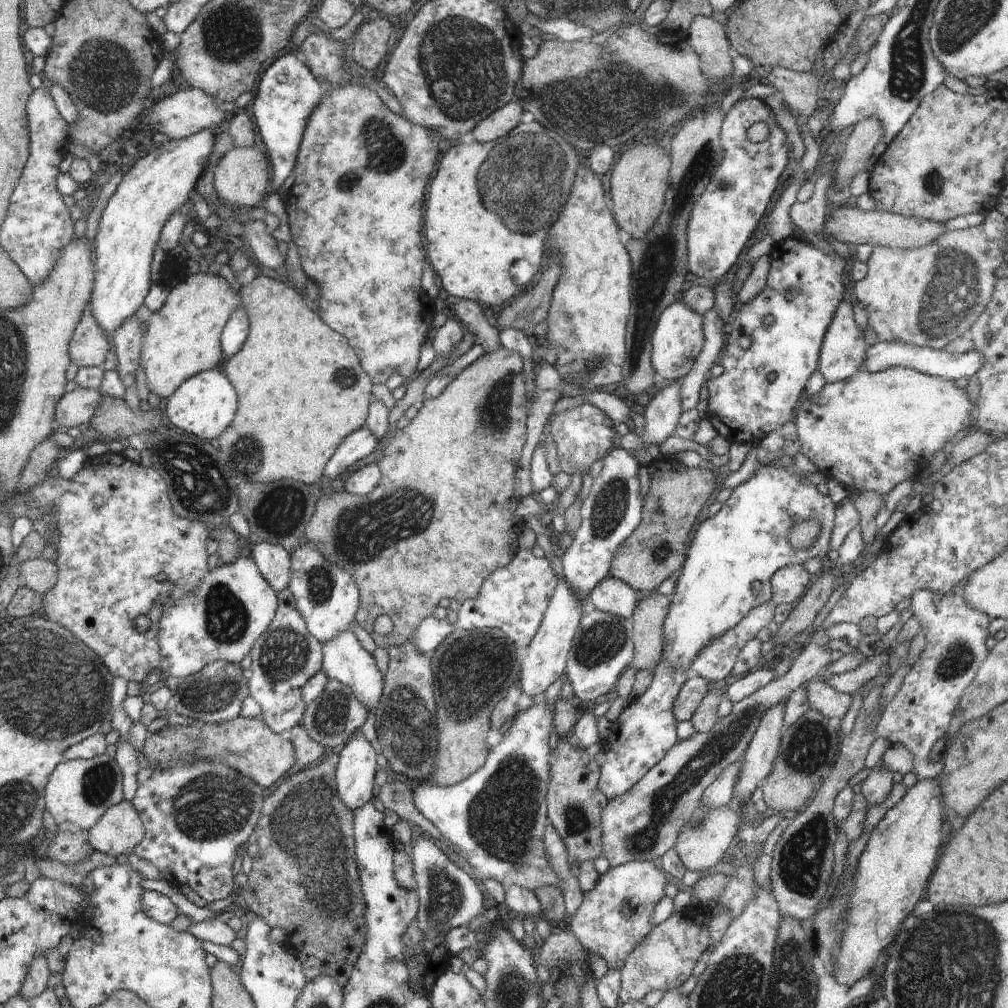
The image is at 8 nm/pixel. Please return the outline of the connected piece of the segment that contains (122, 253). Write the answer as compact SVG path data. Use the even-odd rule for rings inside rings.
M200 129L197 133L186 138L170 139L146 156L138 159L126 174L108 204L101 213L96 235L95 279L89 300L92 314L96 322L108 336L126 320L134 316L138 308L145 302L146 295L152 286L150 280L150 263L154 256L154 248L159 244L163 226L176 210L190 204L190 195L194 192L196 181L207 165L211 150L215 143L213 129Z

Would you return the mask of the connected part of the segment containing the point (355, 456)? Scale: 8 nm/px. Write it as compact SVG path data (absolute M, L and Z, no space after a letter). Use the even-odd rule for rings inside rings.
M362 427L351 432L335 450L334 456L327 462L324 477L330 482L347 472L347 468L367 457L378 445L375 434L368 427Z

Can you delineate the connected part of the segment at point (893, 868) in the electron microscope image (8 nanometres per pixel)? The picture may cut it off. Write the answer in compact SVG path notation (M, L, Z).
M938 776L917 780L907 789L898 803L888 809L870 834L865 849L859 857L853 895L848 901L847 924L841 940L841 946L833 951L835 956L834 978L844 986L851 987L869 968L872 969L880 953L886 952L895 940L902 921L913 912L916 904L925 898L925 890L930 875L939 860L942 846L942 824L946 820L943 809L943 792Z

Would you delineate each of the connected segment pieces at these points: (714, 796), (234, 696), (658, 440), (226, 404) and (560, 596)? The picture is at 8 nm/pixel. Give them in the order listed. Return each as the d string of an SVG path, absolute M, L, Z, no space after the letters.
M742 758L733 765L727 766L726 770L703 792L703 797L699 800L699 804L707 809L717 809L727 805L732 798L734 785L742 768Z
M224 661L211 662L199 673L179 679L177 688L172 691L174 698L171 707L178 714L194 721L221 723L232 720L240 714L244 698L250 696L247 679L240 665Z
M682 379L674 381L670 386L660 389L658 393L651 399L649 404L641 410L642 415L645 417L645 435L641 437L644 442L648 444L660 445L669 436L674 434L678 426L680 417L683 413L681 407L681 382Z
M215 367L186 379L168 398L163 413L166 422L172 427L215 443L224 430L233 423L238 407L236 389L223 371Z
M565 579L558 580L554 594L550 599L542 624L526 650L519 655L521 674L519 689L526 696L542 697L543 692L560 676L565 674L568 652L573 645L576 630L580 626L582 615L591 608L588 597L578 597L567 585Z

